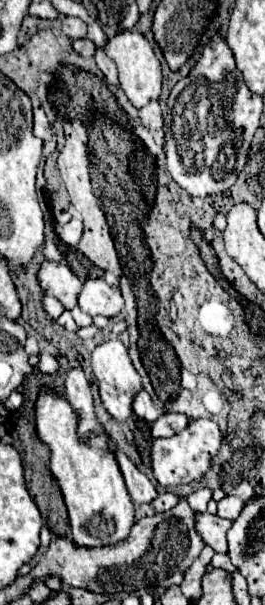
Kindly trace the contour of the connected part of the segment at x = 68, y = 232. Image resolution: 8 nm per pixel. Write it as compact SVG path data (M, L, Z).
M73 217L67 225L63 227L57 227L57 235L63 243L67 243L69 247L75 247L81 239L81 231L83 231L83 225L81 225L81 219L79 217Z

